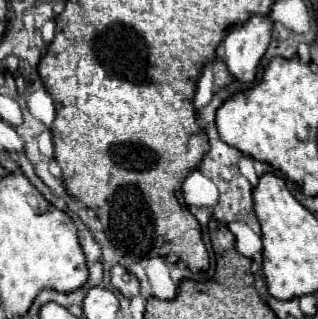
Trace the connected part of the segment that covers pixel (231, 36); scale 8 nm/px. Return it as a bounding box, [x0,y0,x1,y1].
[223,16,271,82]

